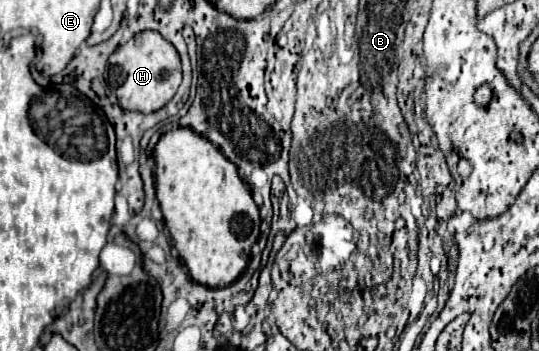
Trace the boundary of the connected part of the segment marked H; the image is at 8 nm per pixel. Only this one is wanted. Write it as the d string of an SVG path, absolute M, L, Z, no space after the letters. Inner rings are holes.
M141 31L119 47L107 63L107 85L117 95L121 109L153 113L165 107L181 83L181 61L175 47L157 31Z

